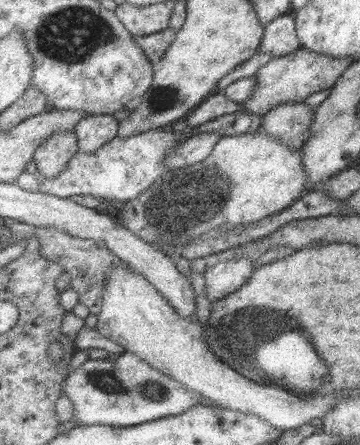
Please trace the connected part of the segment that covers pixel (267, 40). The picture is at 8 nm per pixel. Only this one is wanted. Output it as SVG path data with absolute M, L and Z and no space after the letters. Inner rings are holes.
M291 13L279 15L275 20L267 22L262 28L262 38L258 44L259 53L267 54L271 59L279 58L301 48L295 33L294 17Z

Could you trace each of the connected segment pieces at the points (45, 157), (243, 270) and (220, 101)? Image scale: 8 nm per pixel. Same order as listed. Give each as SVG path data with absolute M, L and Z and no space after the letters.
M53 133L43 145L37 149L32 168L44 178L57 178L72 162L79 151L77 133Z
M248 258L223 260L203 271L205 296L210 304L235 292L247 282L253 272Z
M209 94L202 103L199 103L185 118L187 129L193 129L199 125L223 116L223 114L239 114L242 106L240 102L231 102L224 94Z

